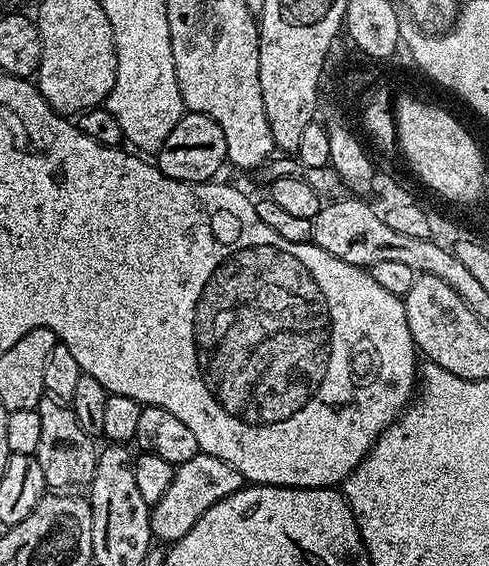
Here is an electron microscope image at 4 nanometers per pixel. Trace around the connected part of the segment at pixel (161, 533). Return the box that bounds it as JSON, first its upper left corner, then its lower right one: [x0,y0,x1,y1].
[149,454,243,542]

